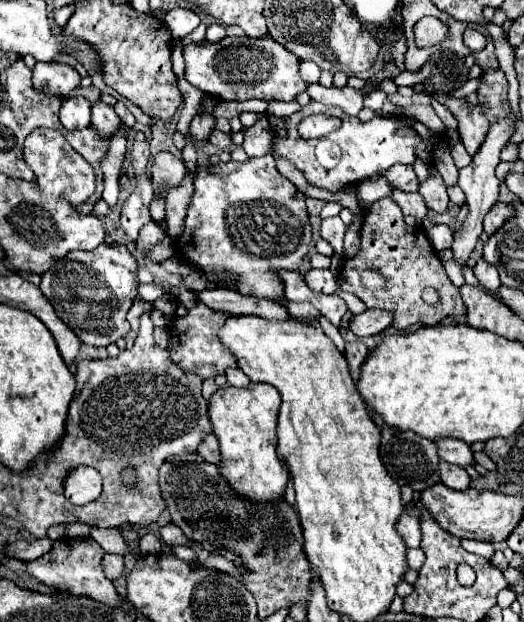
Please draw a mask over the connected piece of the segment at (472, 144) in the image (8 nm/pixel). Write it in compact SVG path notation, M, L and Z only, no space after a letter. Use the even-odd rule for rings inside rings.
M435 92L433 98L447 106L447 110L455 116L459 122L459 138L469 154L475 154L475 150L483 144L483 138L487 136L489 122L481 110L481 106L469 106L463 98L453 98L441 92ZM477 122L479 122L479 134L477 134Z

